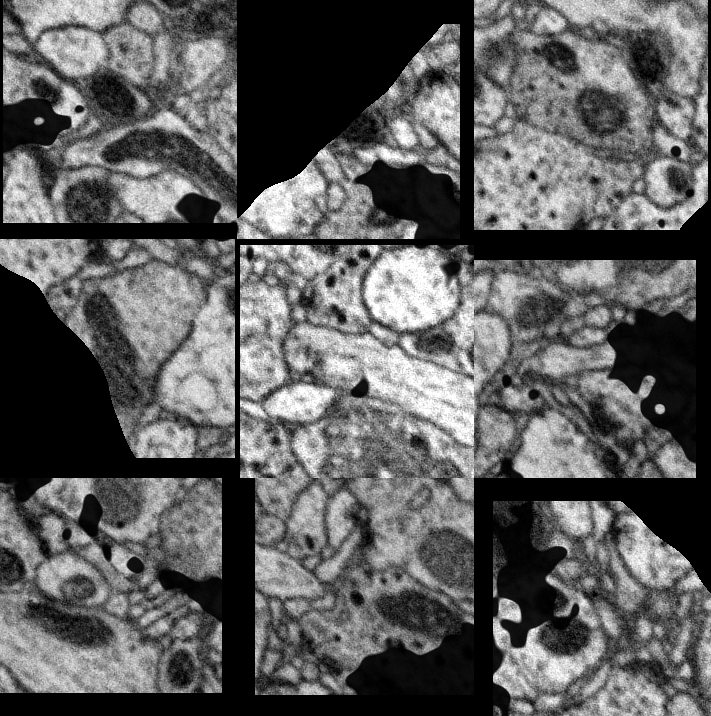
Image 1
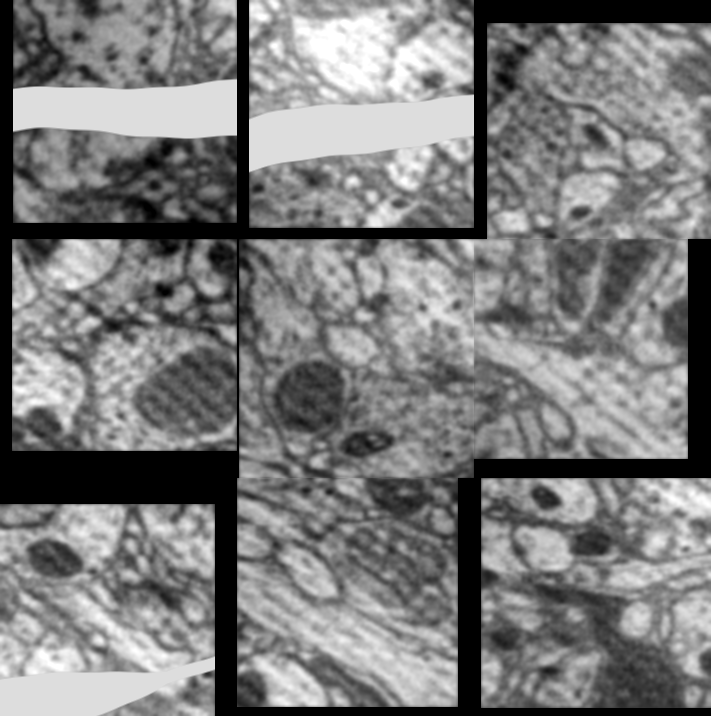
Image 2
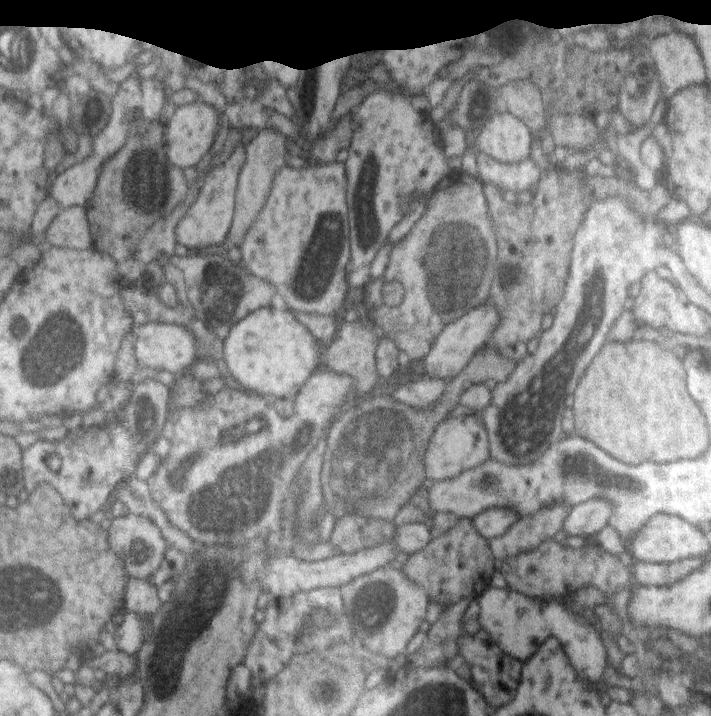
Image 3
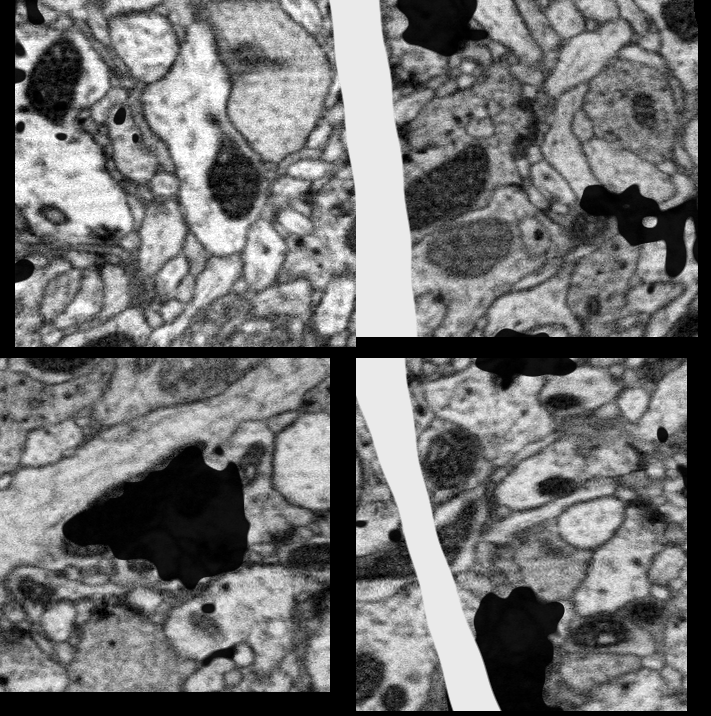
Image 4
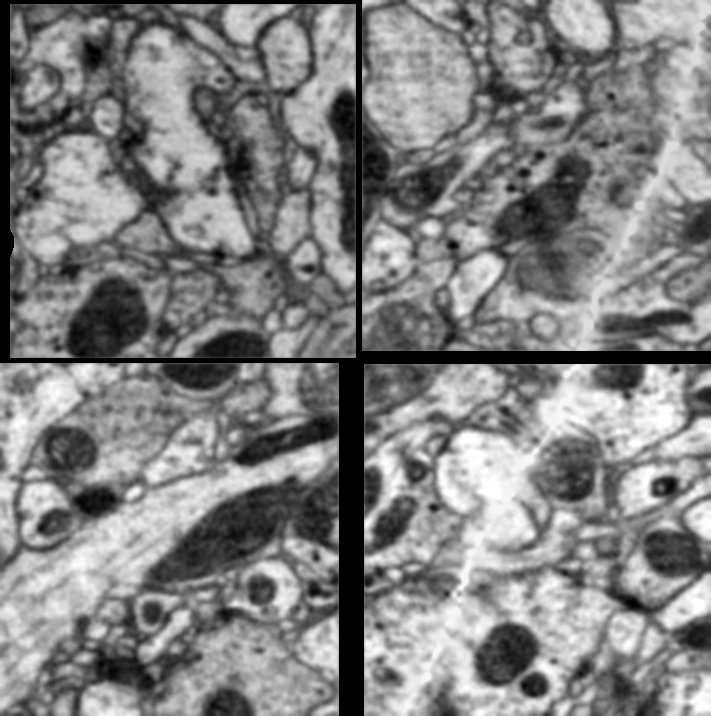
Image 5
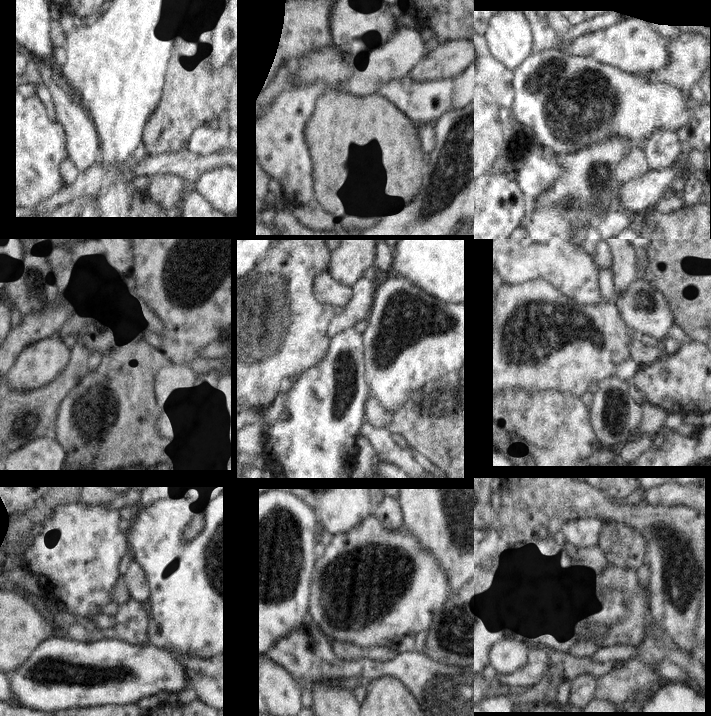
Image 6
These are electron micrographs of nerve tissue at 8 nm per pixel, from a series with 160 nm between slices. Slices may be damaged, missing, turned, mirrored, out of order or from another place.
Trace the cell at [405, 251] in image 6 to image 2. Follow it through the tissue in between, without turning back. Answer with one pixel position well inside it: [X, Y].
[68, 243]

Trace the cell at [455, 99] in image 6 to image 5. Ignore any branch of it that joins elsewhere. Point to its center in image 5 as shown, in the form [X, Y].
[304, 264]

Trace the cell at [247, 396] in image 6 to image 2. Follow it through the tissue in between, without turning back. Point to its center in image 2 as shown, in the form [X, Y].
[649, 84]

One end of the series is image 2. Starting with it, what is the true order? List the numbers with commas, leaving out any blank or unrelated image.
2, 1, 4, 5, 3, 6

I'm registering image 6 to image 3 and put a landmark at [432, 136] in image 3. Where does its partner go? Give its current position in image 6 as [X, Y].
[269, 447]

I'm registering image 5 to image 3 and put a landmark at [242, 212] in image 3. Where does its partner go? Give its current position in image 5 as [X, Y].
[637, 460]

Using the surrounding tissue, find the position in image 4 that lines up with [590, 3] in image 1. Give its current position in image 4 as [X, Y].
[35, 498]

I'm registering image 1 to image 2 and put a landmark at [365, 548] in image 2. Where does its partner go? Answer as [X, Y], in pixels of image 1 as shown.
[351, 464]

